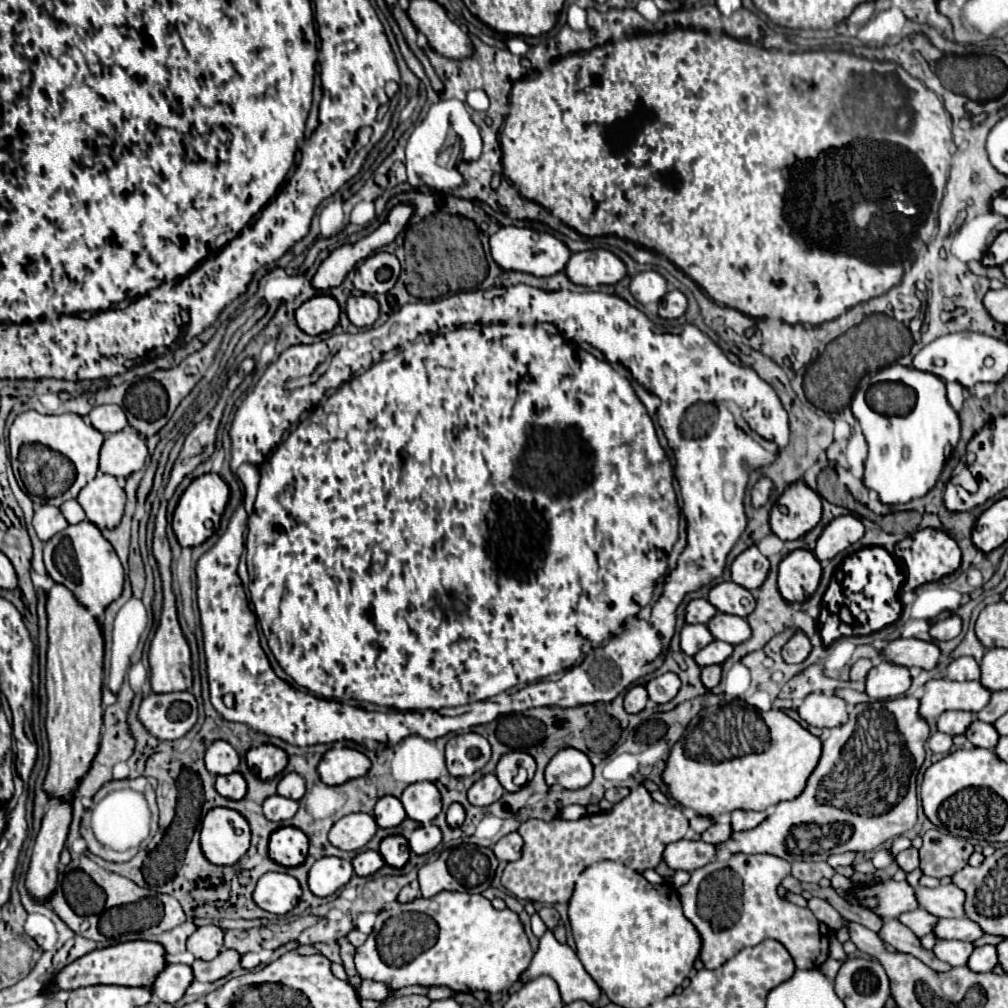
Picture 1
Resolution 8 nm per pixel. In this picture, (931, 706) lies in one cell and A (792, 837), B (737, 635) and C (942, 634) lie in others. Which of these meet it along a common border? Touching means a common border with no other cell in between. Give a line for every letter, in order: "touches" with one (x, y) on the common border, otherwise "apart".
A: touches (920, 715)
B: apart
C: apart

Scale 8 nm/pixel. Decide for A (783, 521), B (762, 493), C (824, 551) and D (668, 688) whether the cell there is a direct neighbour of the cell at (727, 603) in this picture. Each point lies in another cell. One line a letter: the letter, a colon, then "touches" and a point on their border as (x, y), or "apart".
A: apart
B: apart
C: apart
D: apart

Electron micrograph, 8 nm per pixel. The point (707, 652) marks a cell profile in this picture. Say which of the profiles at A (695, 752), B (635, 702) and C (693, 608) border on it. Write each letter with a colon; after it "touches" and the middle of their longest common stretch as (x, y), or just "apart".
A: apart
B: apart
C: apart

